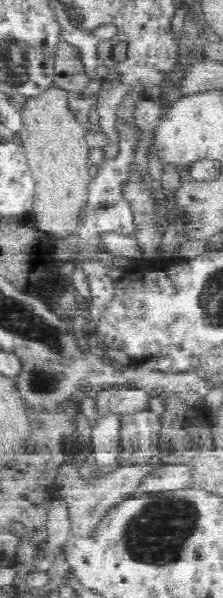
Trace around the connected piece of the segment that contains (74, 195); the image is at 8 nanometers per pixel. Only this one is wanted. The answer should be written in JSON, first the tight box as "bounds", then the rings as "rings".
{"bounds":[20,85,91,237],"rings":[[[51,85],[47,91],[28,98],[21,115],[24,127],[20,131],[29,171],[34,181],[32,211],[37,219],[37,229],[57,237],[69,235],[80,228],[79,215],[88,202],[91,185],[89,149],[85,140],[84,125],[79,124],[67,110],[70,93]]]}

